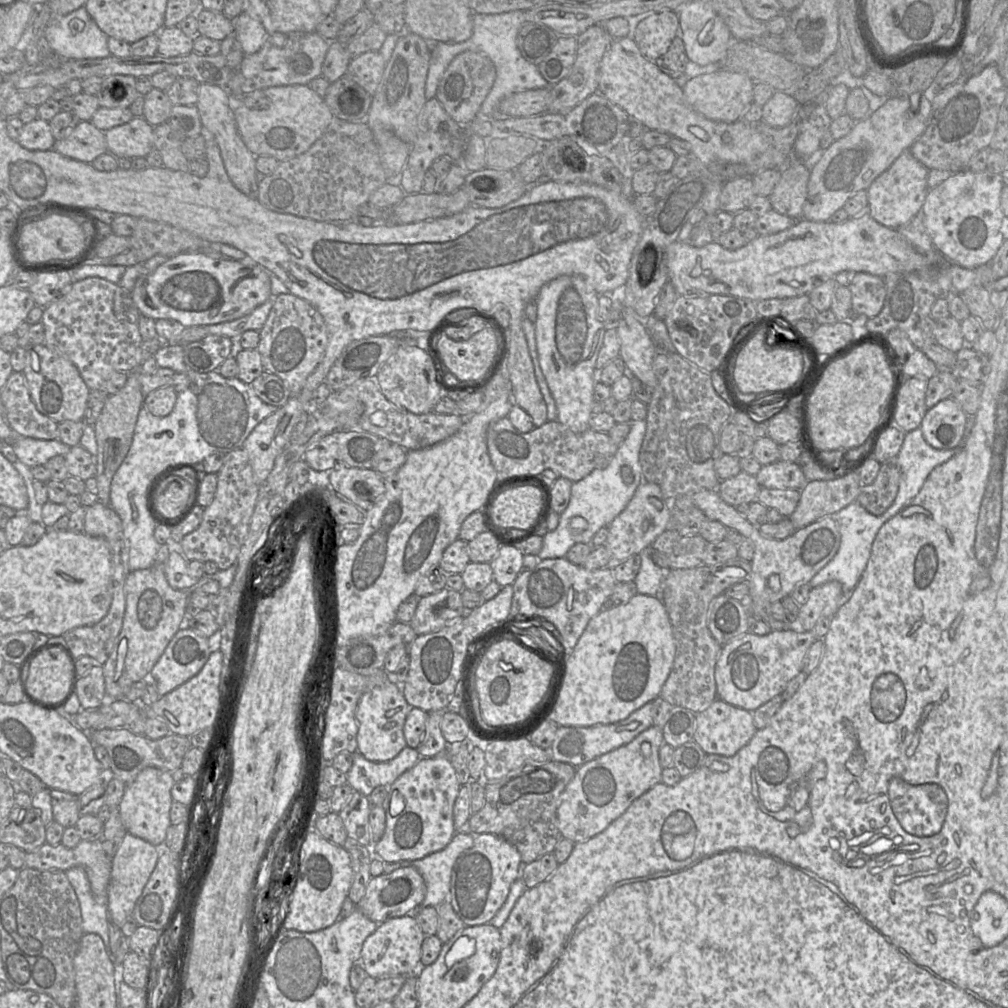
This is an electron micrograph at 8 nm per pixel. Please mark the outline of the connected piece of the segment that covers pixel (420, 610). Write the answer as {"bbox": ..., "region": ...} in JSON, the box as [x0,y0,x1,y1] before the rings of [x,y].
{"bbox":[409,588,465,635],"region":[[[443,588],[437,593],[421,597],[409,622],[417,635],[437,632],[465,615],[461,592]]]}

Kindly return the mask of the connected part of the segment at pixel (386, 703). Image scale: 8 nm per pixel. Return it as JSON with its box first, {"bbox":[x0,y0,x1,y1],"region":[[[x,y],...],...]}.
{"bbox":[356,681,411,762],"region":[[[394,681],[385,682],[365,692],[356,711],[359,725],[357,751],[372,762],[385,762],[395,758],[407,746],[404,725],[411,708],[401,685]]]}

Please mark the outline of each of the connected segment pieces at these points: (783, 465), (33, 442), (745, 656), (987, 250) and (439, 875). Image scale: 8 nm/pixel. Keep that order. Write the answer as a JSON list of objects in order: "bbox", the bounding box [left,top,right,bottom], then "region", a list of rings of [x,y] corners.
[{"bbox":[755,460,808,490],"region":[[[782,460],[763,465],[755,477],[762,488],[801,490],[808,482],[797,462]]]},{"bbox":[12,436,71,467],"region":[[[16,436],[12,445],[17,458],[28,467],[44,465],[50,458],[64,456],[71,449],[59,439],[43,440],[24,436]]]},{"bbox":[715,627,818,711],"region":[[[791,627],[785,630],[776,630],[771,631],[769,634],[766,635],[756,635],[751,632],[747,632],[743,635],[740,635],[733,640],[729,641],[728,643],[724,644],[721,649],[721,653],[718,657],[716,666],[715,666],[715,681],[717,686],[717,698],[742,709],[748,711],[754,711],[761,707],[763,704],[767,703],[774,697],[781,695],[782,692],[786,689],[788,683],[796,677],[803,669],[804,659],[805,656],[811,647],[811,645],[818,640],[812,631],[800,631],[798,627]]]},{"bbox":[921,169,1004,268],"region":[[[968,169],[953,172],[946,180],[930,188],[921,208],[923,223],[932,244],[950,262],[964,268],[974,268],[987,263],[1004,241],[1001,227],[1004,214],[1001,209],[1003,182],[1000,174]]]},{"bbox":[383,831,477,913],"region":[[[457,831],[446,847],[422,859],[383,862],[384,874],[403,867],[414,867],[422,875],[426,885],[426,895],[412,913],[418,913],[425,907],[438,906],[444,901],[449,901],[453,866],[457,858],[473,846],[475,835],[477,834],[469,831]]]}]

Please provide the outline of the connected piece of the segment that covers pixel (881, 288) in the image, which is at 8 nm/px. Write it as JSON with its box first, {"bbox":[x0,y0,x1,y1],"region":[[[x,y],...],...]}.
{"bbox":[849,273,886,318],"region":[[[856,273],[849,286],[852,296],[852,313],[867,318],[876,317],[882,310],[886,287],[884,279],[868,273]]]}

